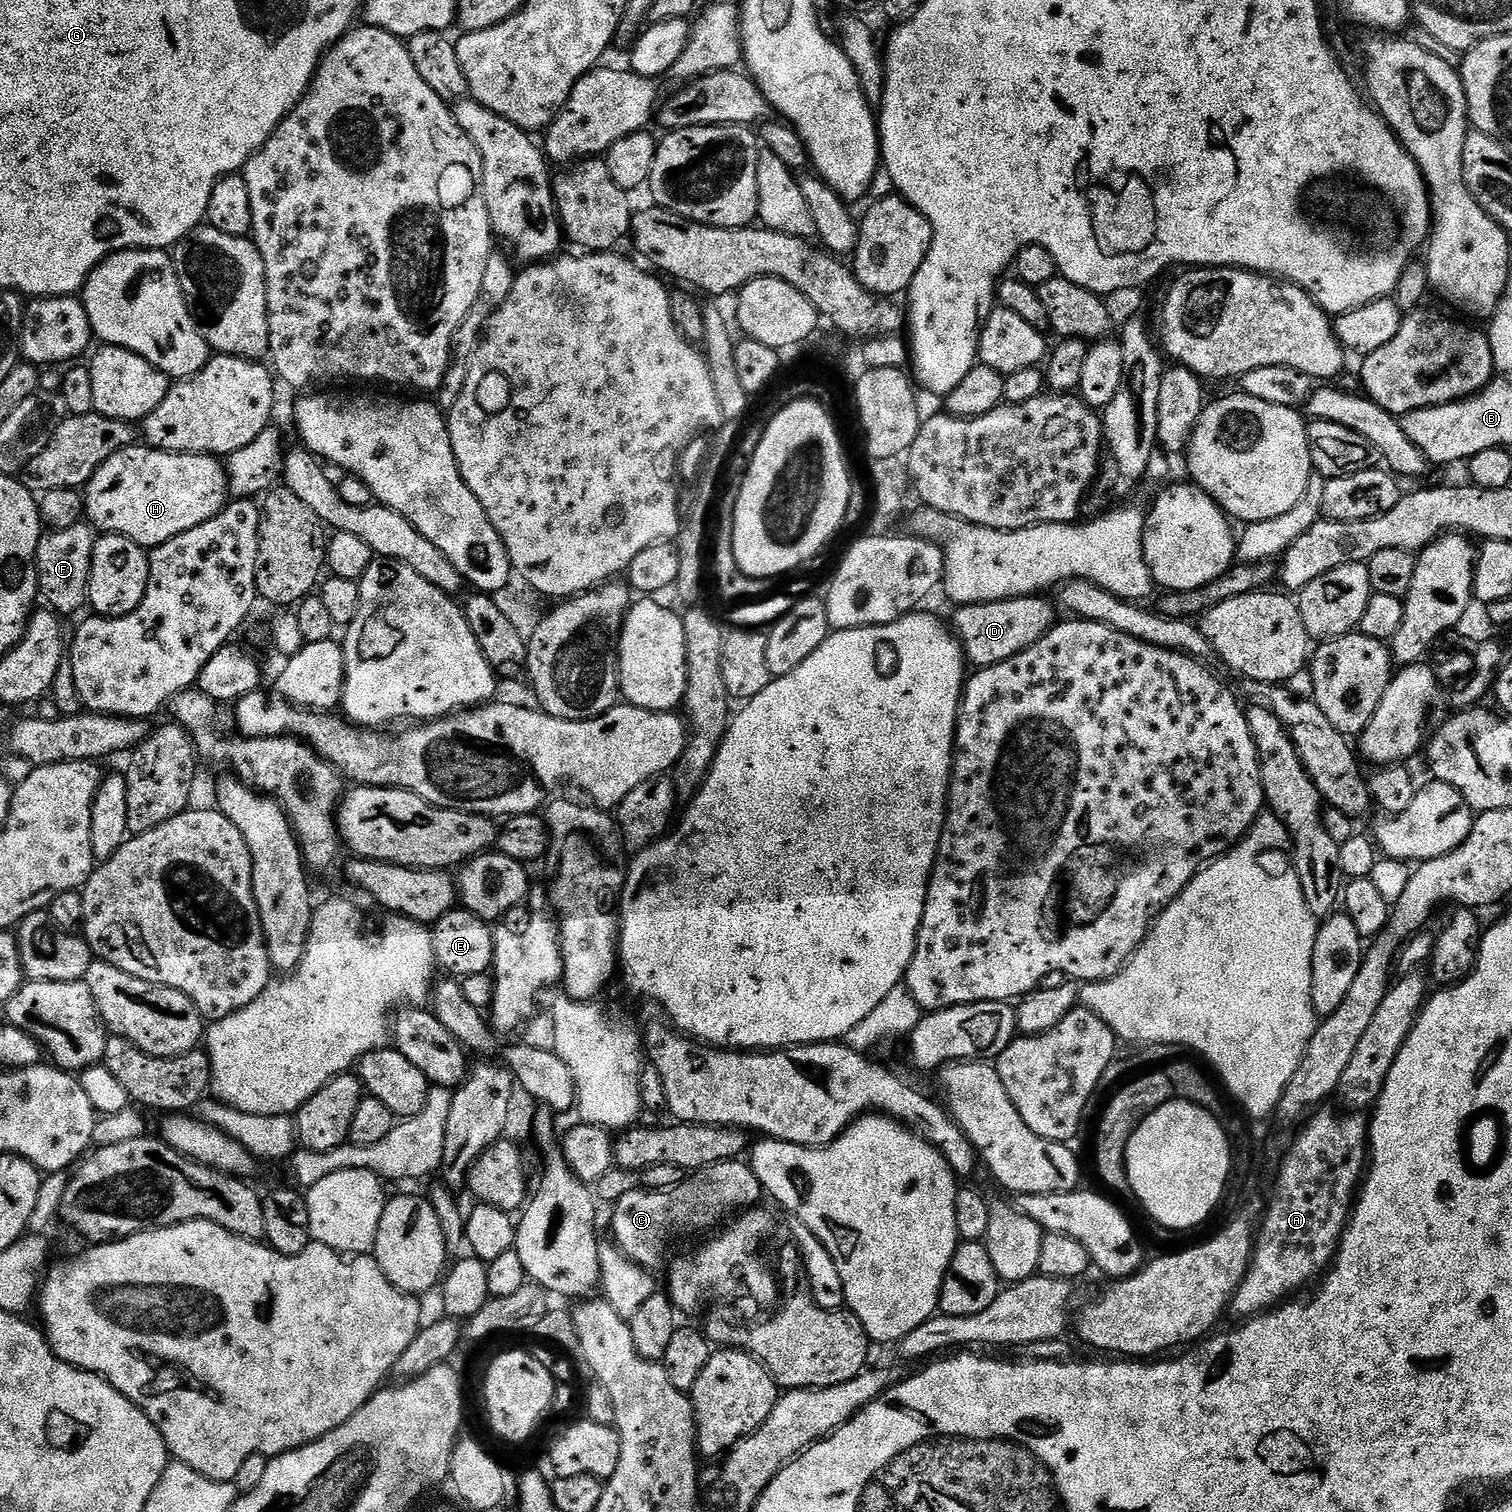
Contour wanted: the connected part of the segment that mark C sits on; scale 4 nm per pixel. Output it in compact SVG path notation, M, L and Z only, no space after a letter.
M740 1158L693 1171L676 1188L639 1191L621 1194L620 1201L612 1212L611 1239L635 1264L649 1270L656 1270L660 1263L665 1263L668 1243L675 1236L680 1236L683 1232L700 1232L703 1228L715 1229L715 1224L723 1216L731 1217L747 1209L748 1200L760 1202L766 1196L752 1167Z

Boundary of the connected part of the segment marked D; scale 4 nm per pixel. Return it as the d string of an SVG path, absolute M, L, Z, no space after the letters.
M1037 594L957 607L950 624L960 645L964 647L967 663L976 670L989 668L998 662L1006 662L1006 658L1014 658L1022 654L1022 650L1034 646L1034 642L1042 639L1058 623L1057 605L1051 599L1044 599L1048 598Z

